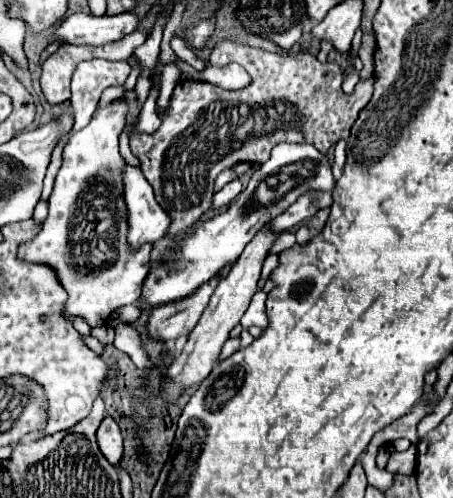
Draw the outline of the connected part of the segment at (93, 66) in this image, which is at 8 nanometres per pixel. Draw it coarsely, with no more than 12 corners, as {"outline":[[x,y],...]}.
{"outline":[[93,58],[71,82],[75,126],[89,124],[103,90],[125,84],[131,66]]}

